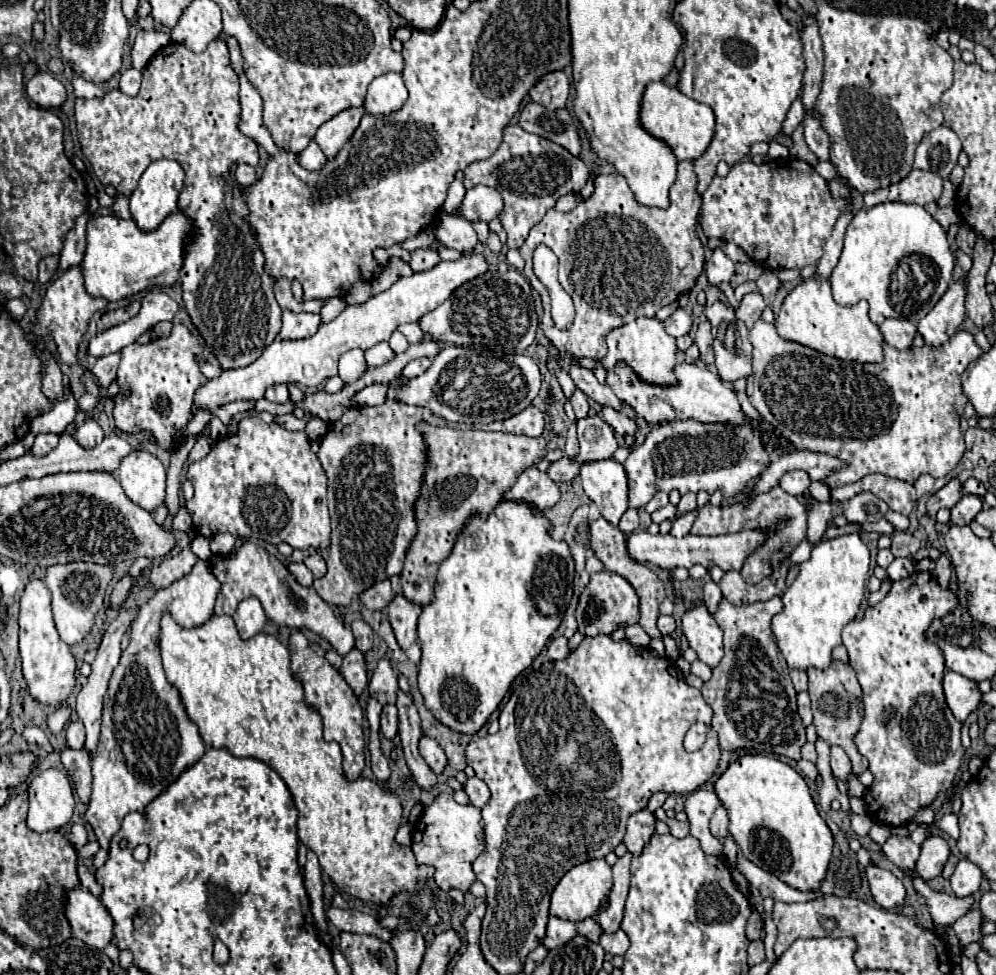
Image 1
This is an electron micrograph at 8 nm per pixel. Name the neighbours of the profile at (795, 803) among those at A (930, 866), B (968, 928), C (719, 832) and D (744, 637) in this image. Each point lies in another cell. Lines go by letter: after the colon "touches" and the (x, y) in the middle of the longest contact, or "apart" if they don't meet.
A: apart
B: apart
C: touches (727, 817)
D: touches (766, 754)

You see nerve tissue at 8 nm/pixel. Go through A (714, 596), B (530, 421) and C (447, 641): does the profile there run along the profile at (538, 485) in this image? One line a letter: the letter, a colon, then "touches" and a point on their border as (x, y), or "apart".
A: apart
B: apart
C: touches (525, 502)

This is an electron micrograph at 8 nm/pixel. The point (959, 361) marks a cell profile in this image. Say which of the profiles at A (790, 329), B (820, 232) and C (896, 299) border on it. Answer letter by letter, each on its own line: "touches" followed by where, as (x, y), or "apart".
A: touches (827, 354)
B: apart
C: apart

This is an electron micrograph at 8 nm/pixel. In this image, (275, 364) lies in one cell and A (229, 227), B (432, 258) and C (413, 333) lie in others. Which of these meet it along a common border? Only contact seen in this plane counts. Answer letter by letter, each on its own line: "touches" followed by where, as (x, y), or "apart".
A: touches (254, 360)
B: touches (427, 270)
C: touches (407, 322)

